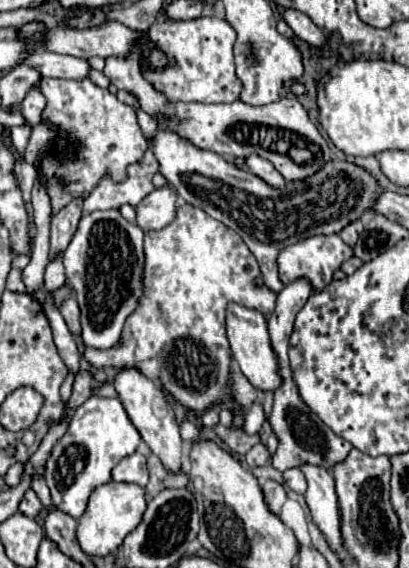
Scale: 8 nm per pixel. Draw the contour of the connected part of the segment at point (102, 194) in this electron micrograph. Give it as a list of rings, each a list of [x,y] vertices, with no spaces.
[[[148,149],[144,159],[138,165],[130,165],[126,183],[112,183],[108,177],[86,197],[82,215],[88,215],[98,209],[118,209],[126,203],[136,207],[152,189],[152,178],[158,172],[159,164],[153,152]]]

